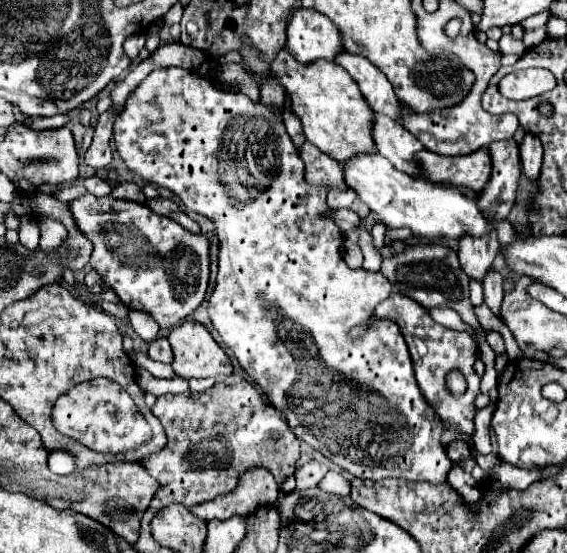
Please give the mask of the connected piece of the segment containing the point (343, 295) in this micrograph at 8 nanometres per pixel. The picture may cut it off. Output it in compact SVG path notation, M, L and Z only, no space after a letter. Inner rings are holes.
M161 67L161 69L151 71L139 83L139 87L131 91L123 111L117 115L117 121L113 125L113 139L115 139L115 147L117 147L119 155L121 155L121 159L129 167L129 171L133 171L141 179L151 181L151 183L155 183L159 187L167 187L169 191L173 191L181 199L181 203L187 209L191 209L195 213L201 213L201 215L205 215L205 217L209 217L213 221L217 237L219 237L219 273L217 273L217 285L215 285L213 295L209 299L209 317L211 317L215 329L219 331L223 343L229 345L229 349L239 359L239 365L247 371L247 375L253 379L253 383L269 397L271 405L285 415L285 419L289 421L291 431L299 439L309 443L315 451L323 453L327 459L331 459L341 469L349 471L351 475L355 475L359 479L367 479L367 467L379 471L379 465L383 465L391 473L391 477L403 477L403 479L409 479L409 481L425 481L425 483L433 483L433 485L447 483L445 479L447 479L447 473L453 467L453 463L449 461L445 449L439 443L439 437L443 433L443 425L437 419L435 411L427 405L427 401L421 399L423 395L419 393L419 387L415 383L411 355L407 351L407 343L401 337L399 327L393 321L383 319L383 321L373 323L373 327L367 331L365 337L361 337L357 341L349 339L349 329L353 325L365 323L371 317L373 309L381 301L385 301L389 297L391 283L379 271L373 273L373 271L365 271L365 269L349 269L347 267L347 263L343 259L343 253L341 253L343 233L335 225L333 219L325 217L325 213L331 211L327 207L327 187L313 187L313 185L309 185L305 181L303 163L301 163L301 157L297 155L297 147L293 145L293 141L291 141L291 137L289 137L289 133L285 129L283 113L277 111L275 107L265 105L261 99L253 101L249 95L219 89L219 85L211 77L201 77L197 71L187 71L187 69L181 69L181 67ZM279 317L287 317L287 319L293 321L293 327L287 329L287 335L295 343L293 345L289 343L285 351L277 353L277 325L279 325L277 319ZM301 329L315 343L317 361L319 361L319 373L321 373L319 379L305 379L305 341L301 339Z

